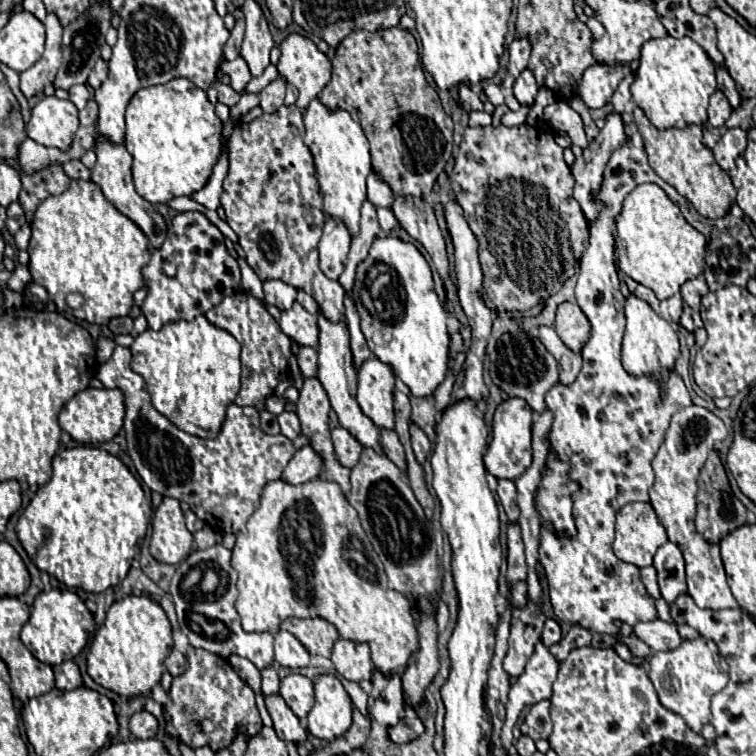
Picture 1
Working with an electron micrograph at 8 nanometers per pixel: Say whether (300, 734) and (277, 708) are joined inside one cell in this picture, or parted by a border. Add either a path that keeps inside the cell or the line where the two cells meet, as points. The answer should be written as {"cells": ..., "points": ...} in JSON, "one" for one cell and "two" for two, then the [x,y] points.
{"cells":"one","points":[[293,724]]}

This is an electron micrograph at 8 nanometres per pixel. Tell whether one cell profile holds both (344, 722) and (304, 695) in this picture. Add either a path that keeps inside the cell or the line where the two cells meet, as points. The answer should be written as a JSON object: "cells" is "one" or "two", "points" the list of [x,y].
{"cells":"two","points":[[305,724],[307,722],[308,713],[310,712],[310,709],[312,709],[315,703],[313,680]]}

